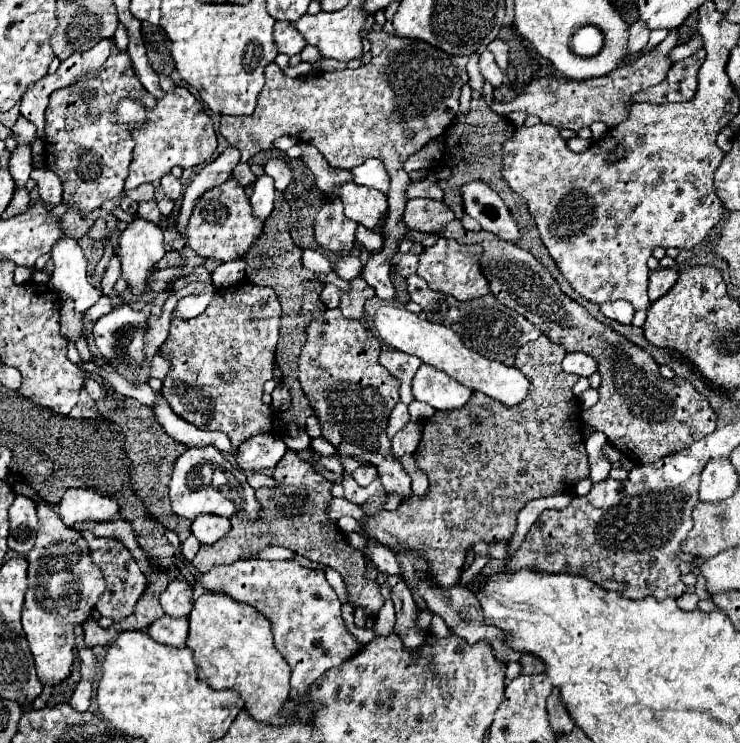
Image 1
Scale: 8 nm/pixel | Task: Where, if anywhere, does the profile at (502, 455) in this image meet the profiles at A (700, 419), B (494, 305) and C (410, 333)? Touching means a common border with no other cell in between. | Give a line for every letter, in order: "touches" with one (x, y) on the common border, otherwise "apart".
A: touches (554, 342)
B: touches (526, 343)
C: touches (500, 401)

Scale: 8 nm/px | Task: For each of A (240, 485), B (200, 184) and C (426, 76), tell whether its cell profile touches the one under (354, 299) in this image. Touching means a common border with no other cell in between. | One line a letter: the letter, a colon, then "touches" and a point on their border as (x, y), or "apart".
A: apart
B: apart
C: touches (369, 284)

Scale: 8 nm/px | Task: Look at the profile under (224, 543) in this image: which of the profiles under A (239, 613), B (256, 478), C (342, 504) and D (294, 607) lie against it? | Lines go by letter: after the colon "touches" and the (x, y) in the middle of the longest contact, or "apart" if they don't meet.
A: apart
B: touches (268, 486)
C: touches (328, 511)
D: touches (222, 563)

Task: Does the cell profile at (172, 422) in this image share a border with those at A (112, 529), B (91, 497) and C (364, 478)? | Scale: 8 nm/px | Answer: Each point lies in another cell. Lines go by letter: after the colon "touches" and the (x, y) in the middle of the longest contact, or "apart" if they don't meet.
A: apart
B: apart
C: apart

